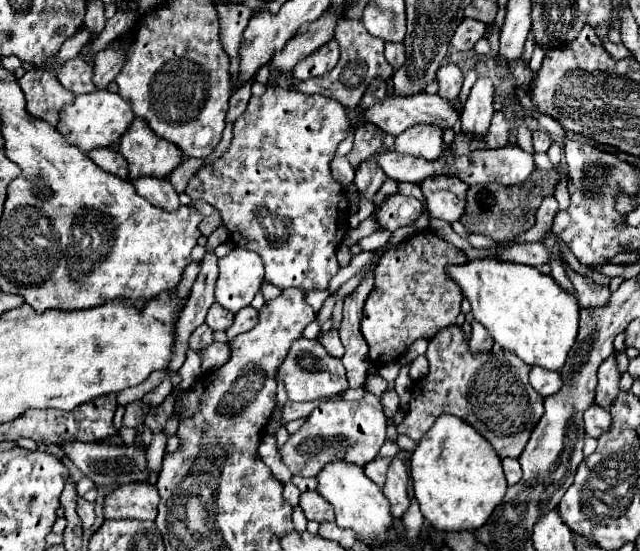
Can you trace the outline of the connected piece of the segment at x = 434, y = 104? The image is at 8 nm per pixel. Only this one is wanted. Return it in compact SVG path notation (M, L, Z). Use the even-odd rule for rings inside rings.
M419 93L419 95L409 95L409 97L397 97L397 95L389 95L383 101L377 101L375 105L371 105L365 111L365 121L373 123L375 127L379 127L383 133L389 135L399 135L401 131L405 131L407 127L415 125L415 123L435 123L439 127L453 127L455 121L459 119L459 113L455 111L455 107L451 103L447 103L445 99L441 99L439 95L427 95L427 93Z

